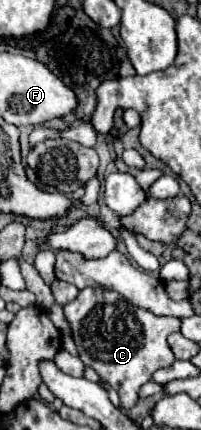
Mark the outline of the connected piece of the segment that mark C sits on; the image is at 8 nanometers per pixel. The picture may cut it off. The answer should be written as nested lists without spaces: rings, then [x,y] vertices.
[[[104,287],[82,289],[78,297],[62,309],[80,359],[118,391],[122,409],[132,409],[138,401],[140,387],[148,383],[158,369],[170,367],[176,361],[166,343],[166,337],[180,329],[180,319],[176,317],[158,317],[146,309],[132,307],[120,293]]]

